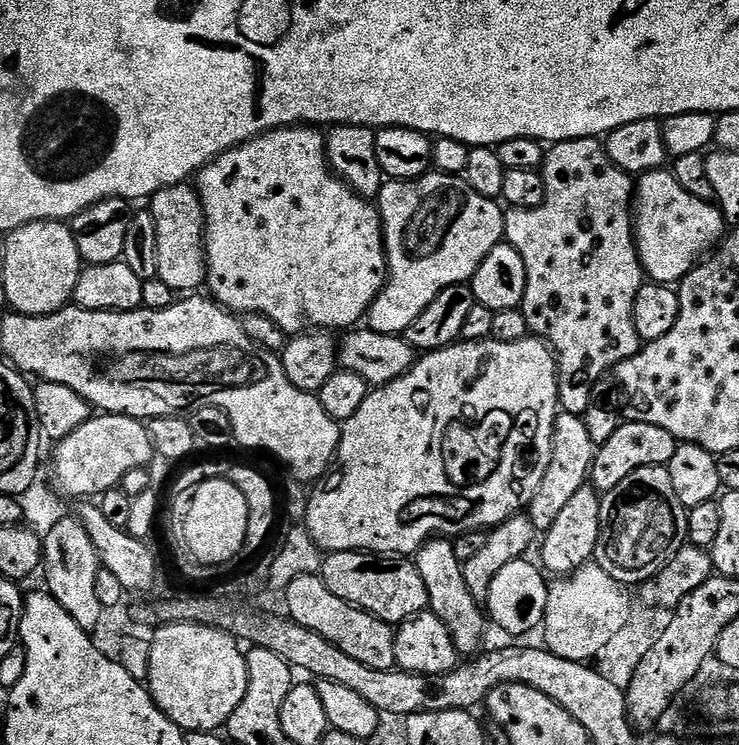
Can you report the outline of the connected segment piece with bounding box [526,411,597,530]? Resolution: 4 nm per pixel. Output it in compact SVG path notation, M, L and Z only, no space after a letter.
M566 411L557 415L552 461L546 470L546 478L542 478L542 486L538 486L531 504L526 509L527 515L532 518L532 525L537 530L548 529L554 518L562 514L566 502L570 502L570 498L574 498L574 494L578 494L578 490L589 483L597 445L592 444L592 432L587 426L589 427L584 416L575 416Z

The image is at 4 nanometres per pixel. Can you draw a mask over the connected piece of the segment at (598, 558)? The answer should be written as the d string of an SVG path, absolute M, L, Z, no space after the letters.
M667 467L639 468L630 474L630 478L622 478L614 490L603 493L600 501L600 541L596 547L595 563L619 583L625 586L639 585L645 580L659 574L668 565L668 559L679 548L685 547L688 540L689 509L674 494L674 482L670 482Z

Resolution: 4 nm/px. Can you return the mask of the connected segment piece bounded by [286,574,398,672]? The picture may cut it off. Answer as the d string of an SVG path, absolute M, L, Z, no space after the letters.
M313 574L294 578L286 590L288 596L287 613L291 619L307 625L324 638L331 641L352 658L358 658L366 666L374 670L393 671L397 667L396 661L396 634L393 625L380 620L373 612L358 608L349 600L343 600L330 590L324 581L323 575Z

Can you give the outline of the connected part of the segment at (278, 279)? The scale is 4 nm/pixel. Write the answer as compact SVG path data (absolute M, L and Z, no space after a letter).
M293 126L291 128L275 128L272 132L263 132L253 140L223 152L216 160L211 160L198 173L198 191L206 217L206 255L208 258L208 275L206 288L217 304L236 314L257 312L266 314L285 334L299 334L313 330L351 329L365 319L370 306L378 298L378 294L390 279L388 253L384 250L384 222L380 219L380 209L371 199L365 198L352 185L340 179L328 162L326 136L316 126Z

